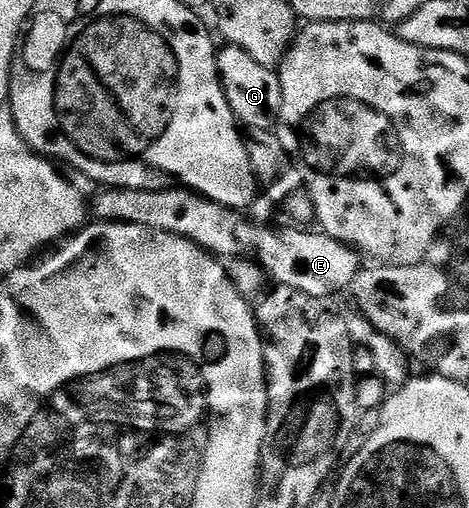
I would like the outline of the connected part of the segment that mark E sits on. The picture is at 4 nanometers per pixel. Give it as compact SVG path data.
M177 186L174 188L159 188L158 190L130 190L129 188L105 187L103 190L100 190L100 193L98 193L96 197L94 195L91 197L90 212L91 215L100 222L107 222L109 224L133 224L134 226L146 226L150 230L158 230L159 232L165 232L166 234L178 234L178 238L186 238L190 242L194 242L200 248L206 249L207 252L211 254L211 256L217 258L227 258L228 260L254 260L260 265L261 268L264 269L265 273L267 273L271 279L272 276L274 279L276 279L275 283L277 285L286 288L293 288L302 294L310 294L314 298L322 298L323 300L333 298L332 296L338 295L339 292L347 293L349 289L351 289L354 278L358 273L360 273L362 267L361 253L357 252L351 244L343 244L342 242L338 242L334 238L324 235L324 233L319 230L308 232L312 230L305 230L300 226L288 226L292 228L267 228L267 226L264 224L255 224L254 221L247 220L247 218L244 217L247 215L245 215L243 211L234 208L227 208L226 206L222 206L213 200L207 200L205 196L200 196L197 192L192 191L190 188L181 188Z

